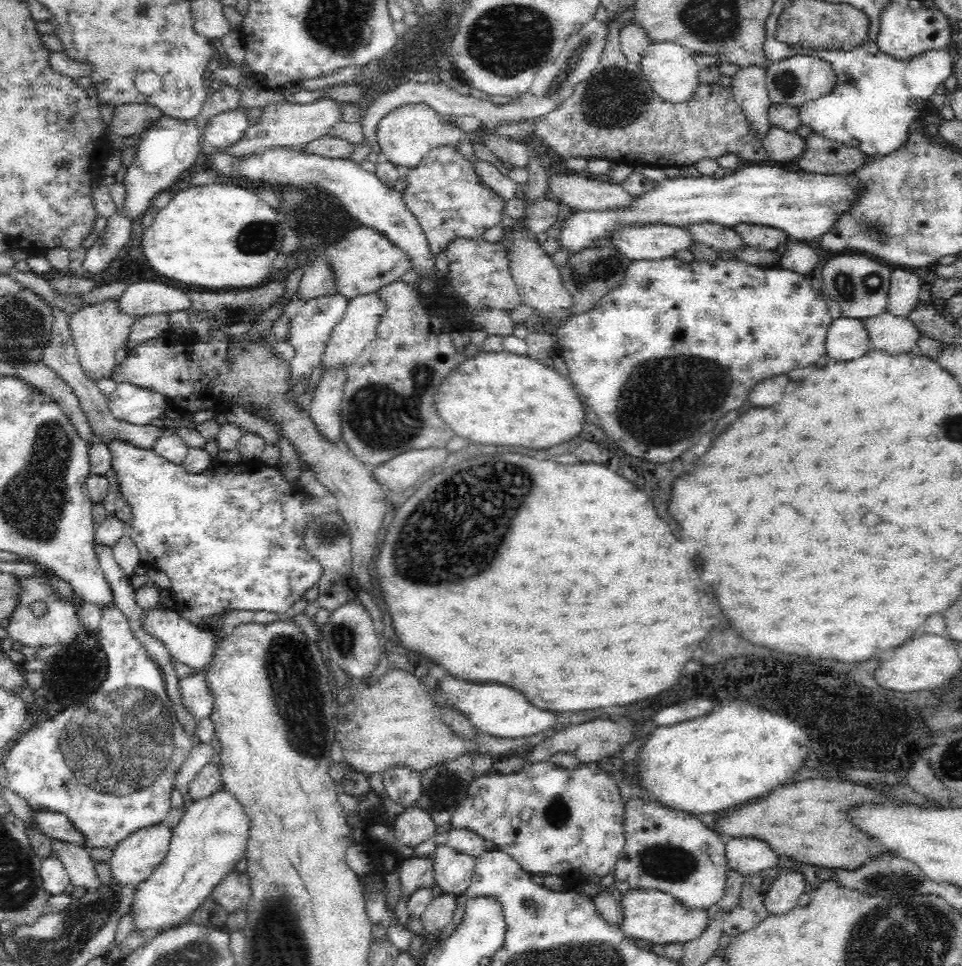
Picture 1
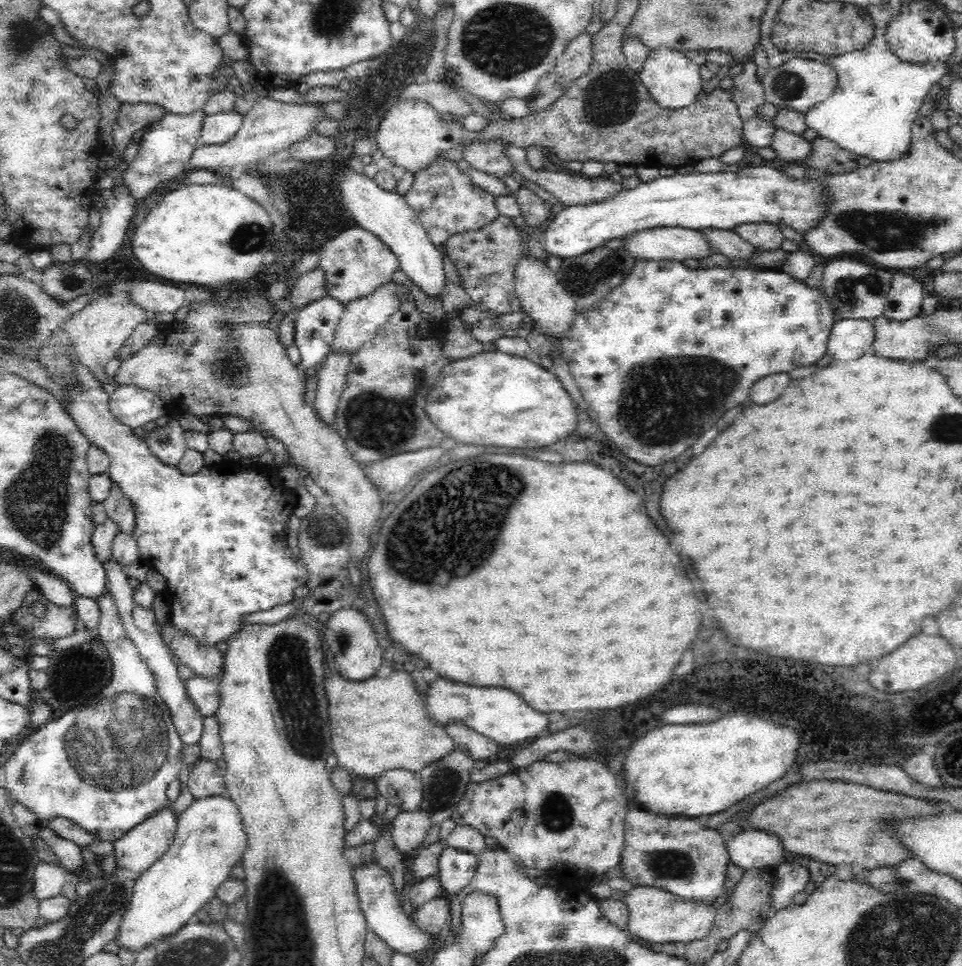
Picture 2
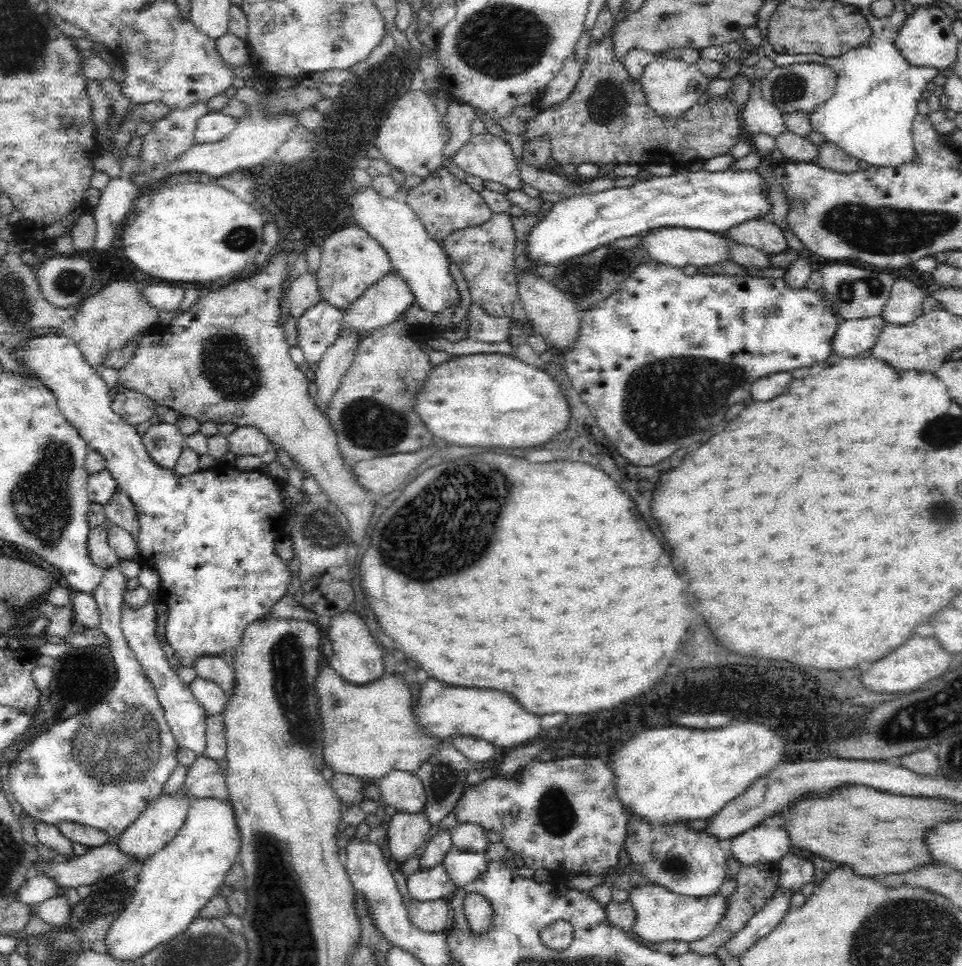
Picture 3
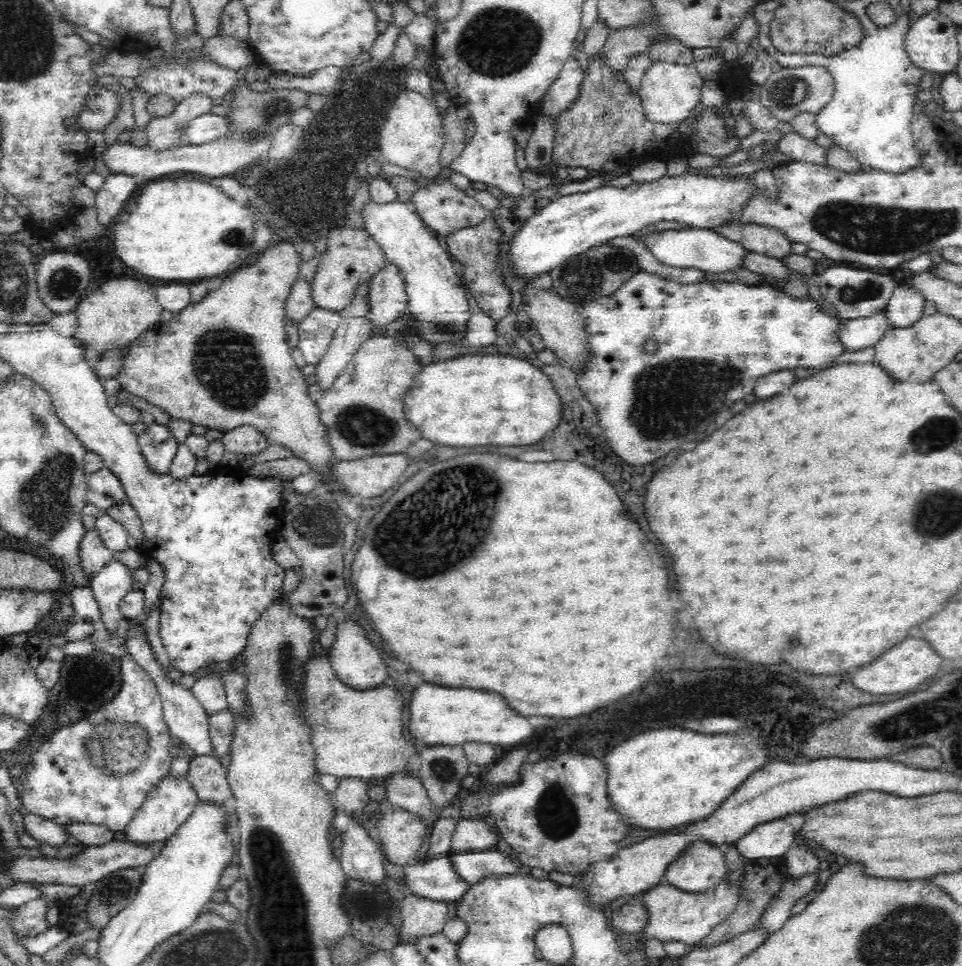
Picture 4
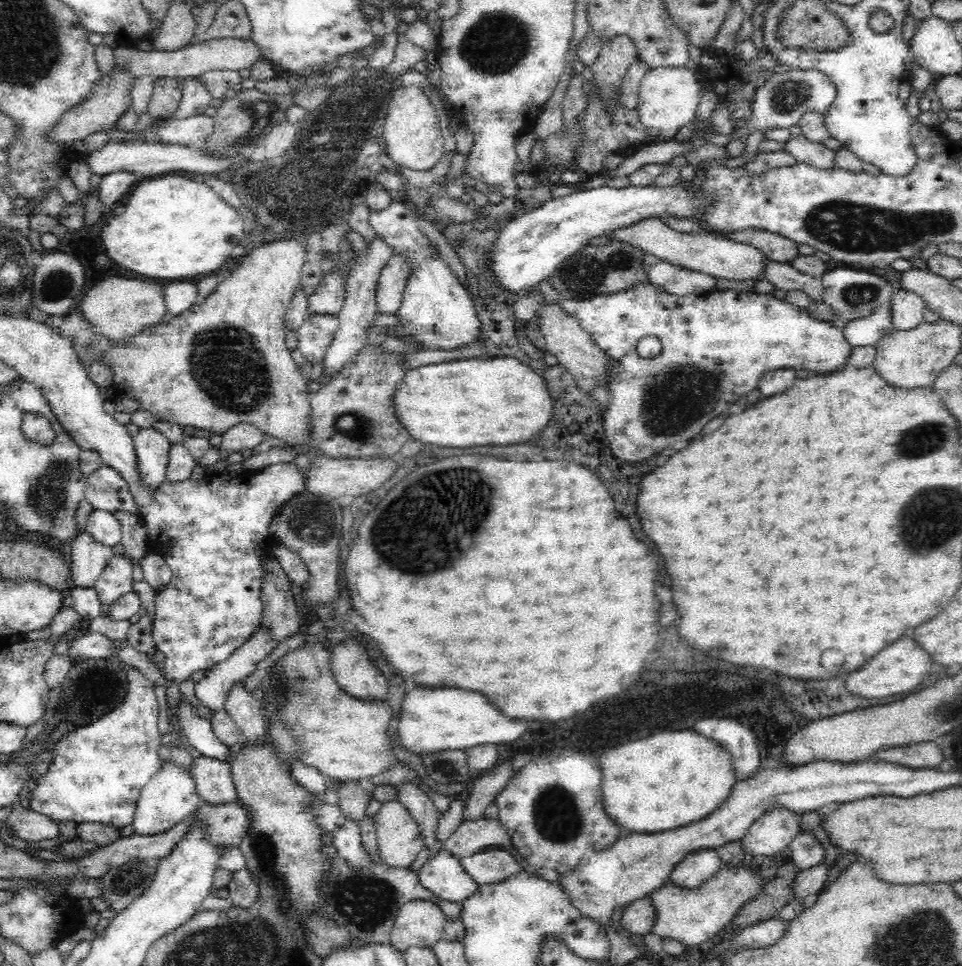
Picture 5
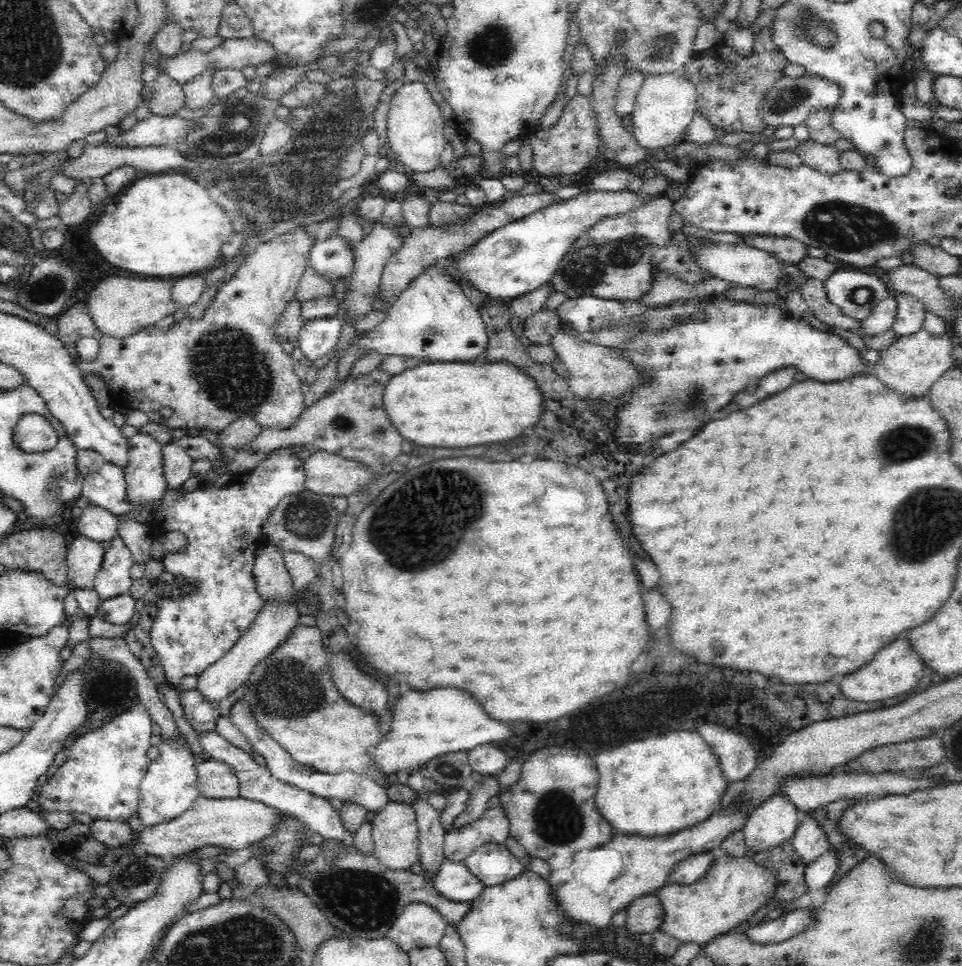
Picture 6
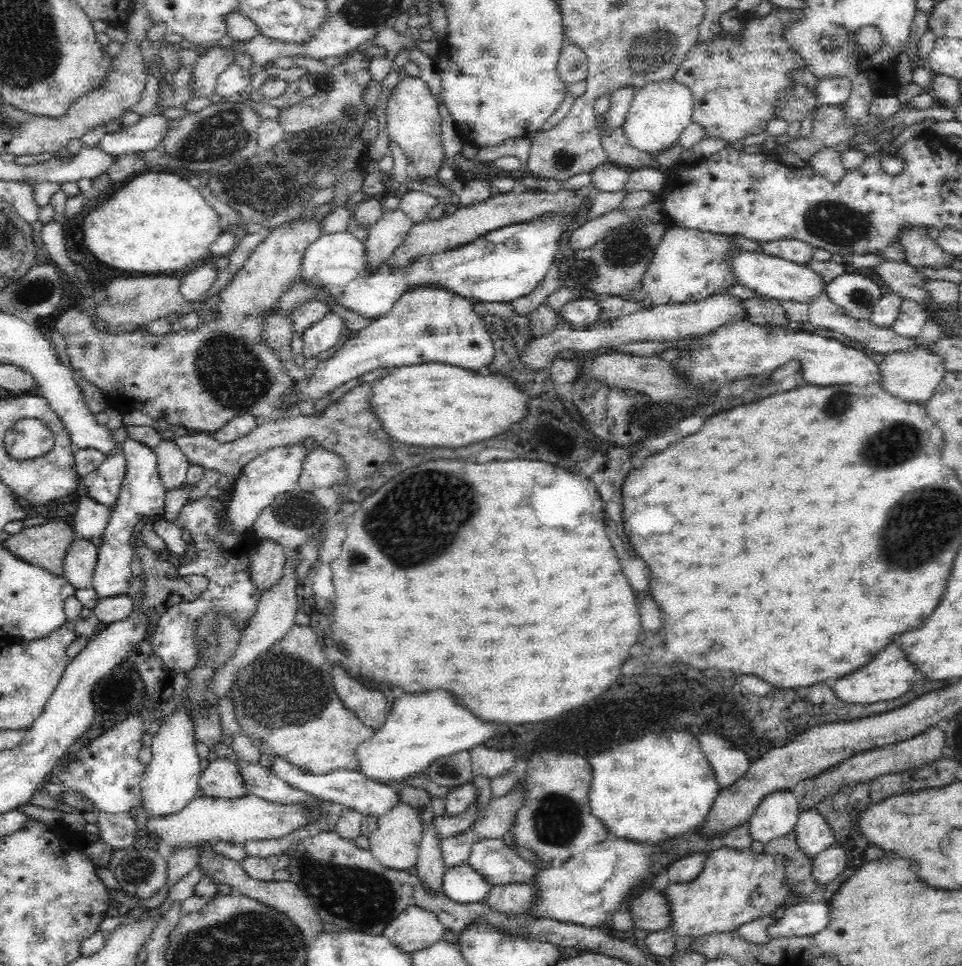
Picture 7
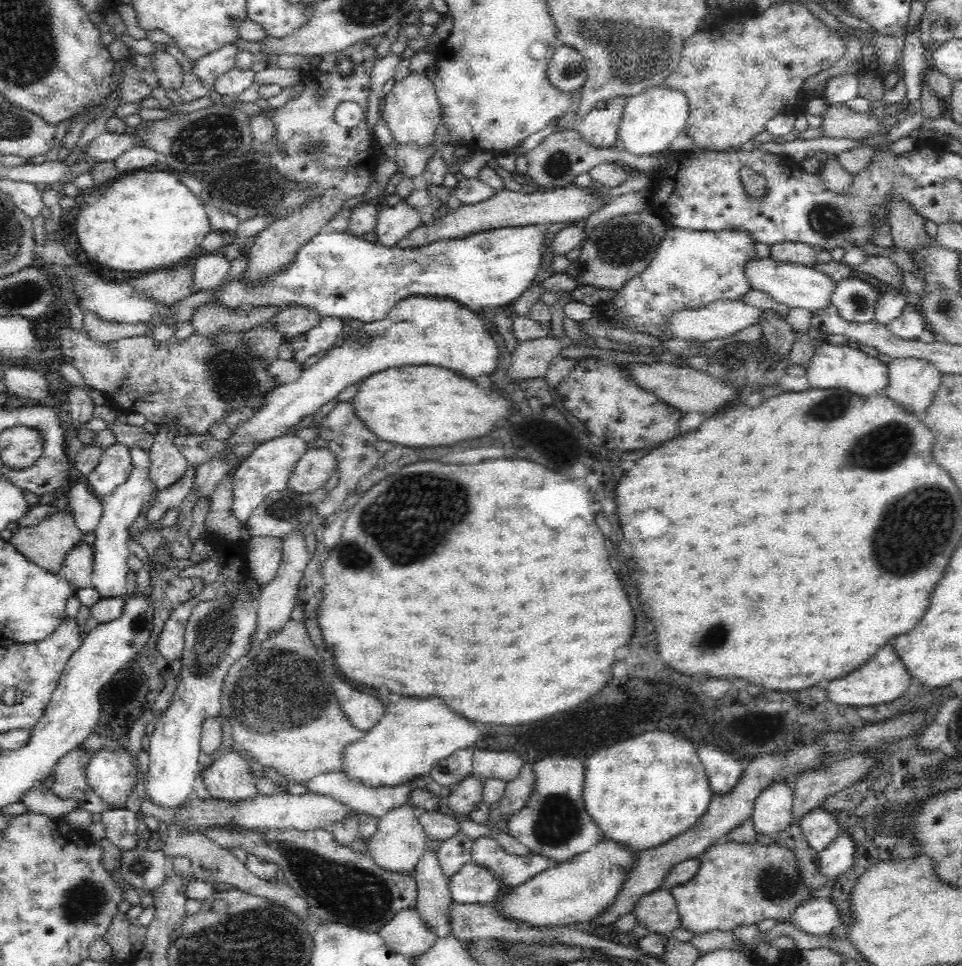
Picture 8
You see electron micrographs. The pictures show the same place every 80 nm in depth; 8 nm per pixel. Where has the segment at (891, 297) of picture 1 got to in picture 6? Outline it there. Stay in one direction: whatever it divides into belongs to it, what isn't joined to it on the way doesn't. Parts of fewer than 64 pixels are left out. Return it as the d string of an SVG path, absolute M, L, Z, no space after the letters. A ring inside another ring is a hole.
M894 294L897 303L895 322L892 330L897 336L914 334L923 328L925 307L916 296L908 294Z

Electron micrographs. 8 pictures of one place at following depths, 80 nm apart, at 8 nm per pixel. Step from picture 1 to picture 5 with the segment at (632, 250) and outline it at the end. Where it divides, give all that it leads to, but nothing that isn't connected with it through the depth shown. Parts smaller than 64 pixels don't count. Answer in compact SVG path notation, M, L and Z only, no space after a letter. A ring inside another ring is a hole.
M658 215L651 219L644 219L612 233L609 237L620 242L628 242L668 264L703 272L714 278L729 278L730 280L763 278L767 259L759 250L744 243L734 242L732 239L718 237L707 230L704 231L704 228L700 232L678 232L664 225L662 217Z

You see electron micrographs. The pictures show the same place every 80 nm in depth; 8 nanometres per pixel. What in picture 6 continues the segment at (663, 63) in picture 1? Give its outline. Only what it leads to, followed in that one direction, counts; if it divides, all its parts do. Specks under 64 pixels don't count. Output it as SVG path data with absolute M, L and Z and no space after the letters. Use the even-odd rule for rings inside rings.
M678 71L664 74L648 74L644 77L637 95L637 104L631 112L633 138L649 151L677 144L697 112L696 87L689 78L682 78Z

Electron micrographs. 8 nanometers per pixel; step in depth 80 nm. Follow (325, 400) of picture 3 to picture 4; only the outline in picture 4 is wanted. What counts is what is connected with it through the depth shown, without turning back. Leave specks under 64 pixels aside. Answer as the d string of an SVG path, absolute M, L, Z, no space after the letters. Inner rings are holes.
M362 283L352 304L340 312L342 324L336 330L315 370L316 383L323 392L333 385L342 371L346 370L356 350L374 332L369 320L365 318L369 314L367 293L368 283Z

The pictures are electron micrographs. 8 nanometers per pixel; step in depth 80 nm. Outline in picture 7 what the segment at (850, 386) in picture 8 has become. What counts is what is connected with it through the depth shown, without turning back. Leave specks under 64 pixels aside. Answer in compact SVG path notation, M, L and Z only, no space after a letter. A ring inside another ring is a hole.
M746 314L746 320L738 320L734 323L727 323L726 325L721 325L716 330L710 330L710 332L706 332L706 334L698 334L698 336L682 336L681 339L684 344L682 346L677 345L675 348L679 351L682 351L684 353L685 358L682 358L677 364L672 364L672 366L676 366L678 370L682 371L682 374L686 375L686 378L691 379L692 382L696 383L696 386L703 387L704 390L713 390L716 391L716 396L726 396L726 394L729 394L729 387L730 384L733 383L735 380L744 378L746 376L749 377L755 377L759 374L770 374L773 370L776 370L780 365L786 364L788 362L798 362L801 366L801 372L804 375L804 378L806 382L809 385L814 386L830 386L830 385L854 385L854 386L860 386L861 388L866 385L870 384L878 384L880 380L880 369L878 364L874 363L869 353L865 350L861 351L859 349L856 349L855 347L845 345L841 341L838 341L838 339L830 338L830 337L824 337L822 335L818 335L811 331L810 328L804 327L804 326L786 326L786 327L774 327L770 325L758 325L754 323L750 323L748 321L748 315Z

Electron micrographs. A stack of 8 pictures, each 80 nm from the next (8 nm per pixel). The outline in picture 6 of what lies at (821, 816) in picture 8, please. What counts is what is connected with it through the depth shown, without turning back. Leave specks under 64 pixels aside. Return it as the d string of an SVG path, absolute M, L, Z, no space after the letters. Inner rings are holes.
M806 814L801 815L801 822L791 839L791 846L806 866L831 850L825 832L810 816L806 817Z

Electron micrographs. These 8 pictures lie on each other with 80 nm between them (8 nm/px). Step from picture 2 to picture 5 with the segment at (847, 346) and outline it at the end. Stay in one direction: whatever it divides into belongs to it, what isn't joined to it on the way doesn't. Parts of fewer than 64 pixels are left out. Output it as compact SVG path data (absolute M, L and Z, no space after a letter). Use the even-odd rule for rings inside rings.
M891 304L878 306L868 317L842 322L843 335L851 348L856 346L875 346L888 332L894 330Z

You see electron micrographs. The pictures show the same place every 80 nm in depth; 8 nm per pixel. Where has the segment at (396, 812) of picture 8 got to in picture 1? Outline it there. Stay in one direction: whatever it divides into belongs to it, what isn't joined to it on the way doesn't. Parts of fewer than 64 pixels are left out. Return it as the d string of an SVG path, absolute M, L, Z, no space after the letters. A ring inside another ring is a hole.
M419 807L406 809L397 816L396 823L392 826L396 840L412 849L434 839L437 834L436 827L432 816Z

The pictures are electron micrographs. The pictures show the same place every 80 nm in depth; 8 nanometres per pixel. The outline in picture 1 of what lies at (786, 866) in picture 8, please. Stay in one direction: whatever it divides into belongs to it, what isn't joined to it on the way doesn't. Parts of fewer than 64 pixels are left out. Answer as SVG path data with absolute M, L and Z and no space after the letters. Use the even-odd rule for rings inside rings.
M630 889L623 894L621 900L623 920L620 930L629 940L649 940L652 944L680 943L698 938L708 926L707 912L704 910L691 910L679 899L660 890Z

